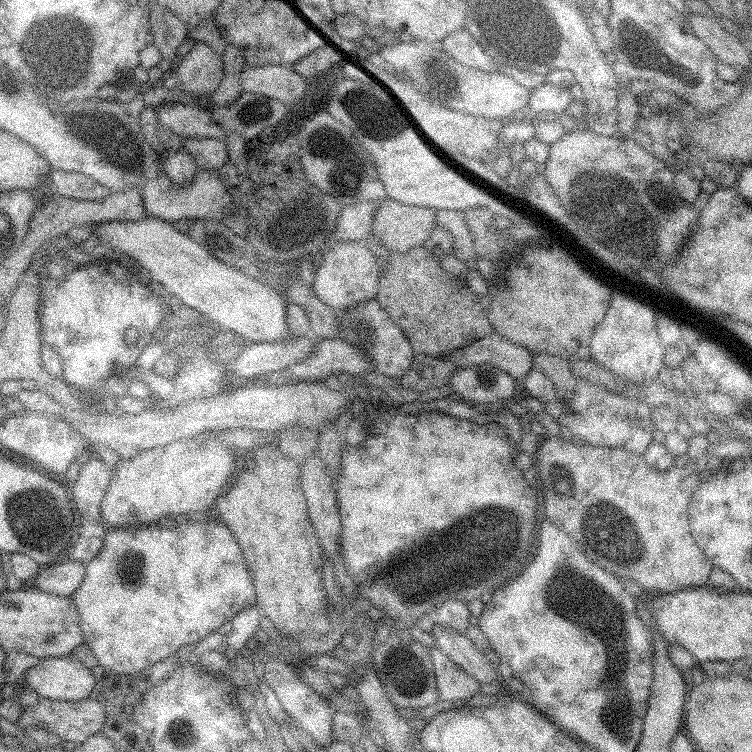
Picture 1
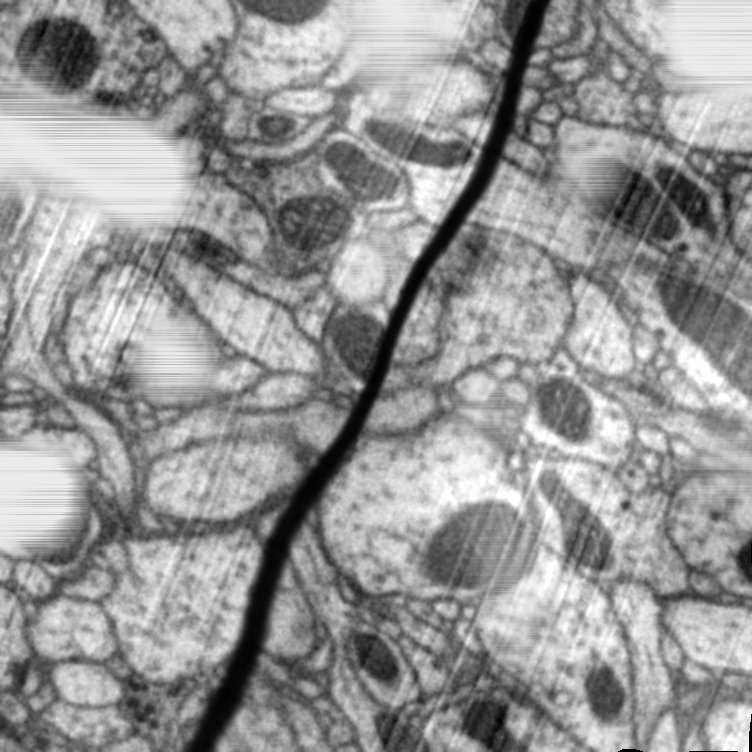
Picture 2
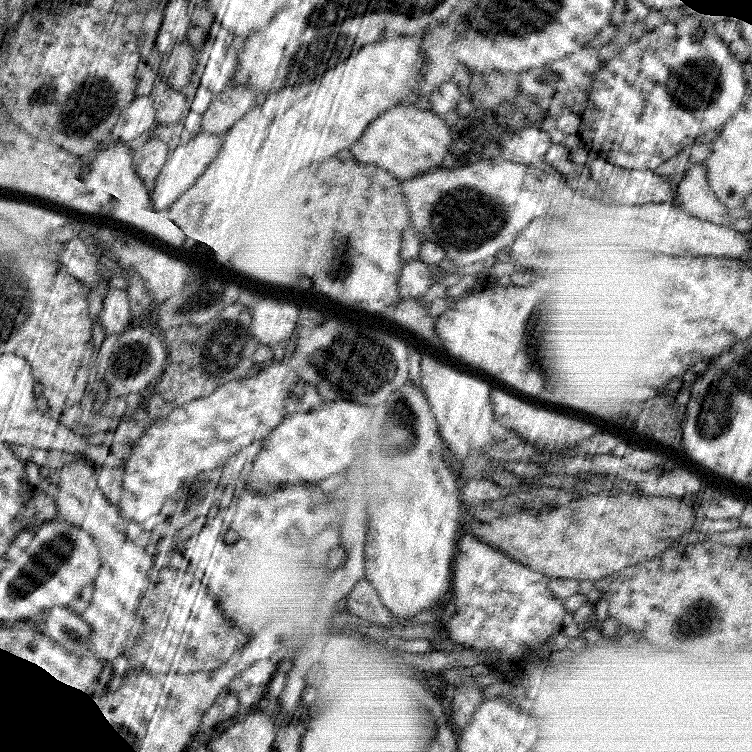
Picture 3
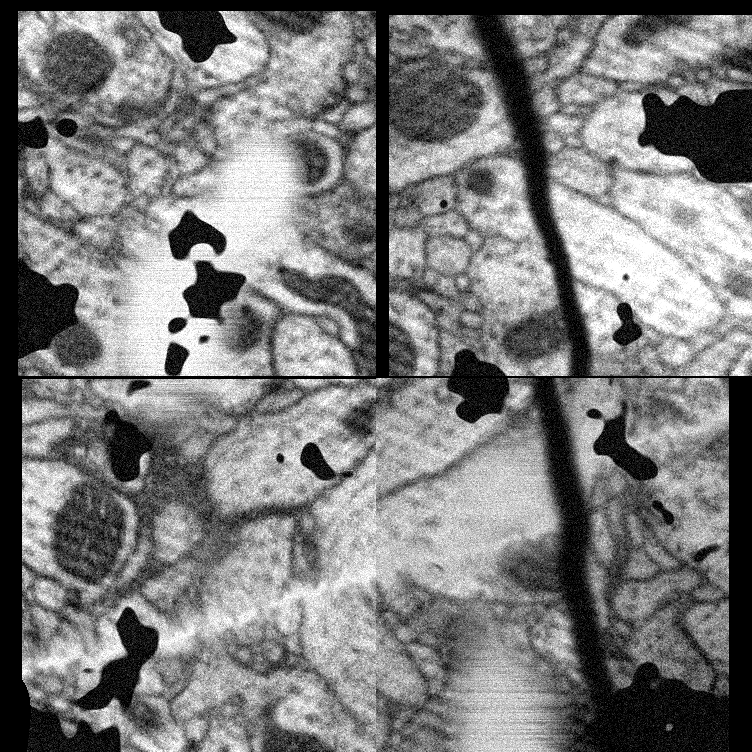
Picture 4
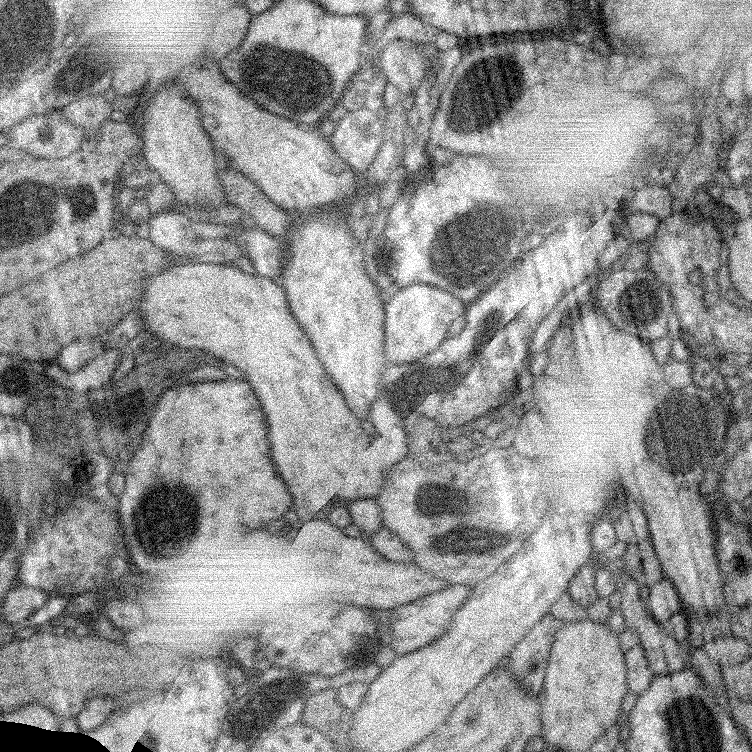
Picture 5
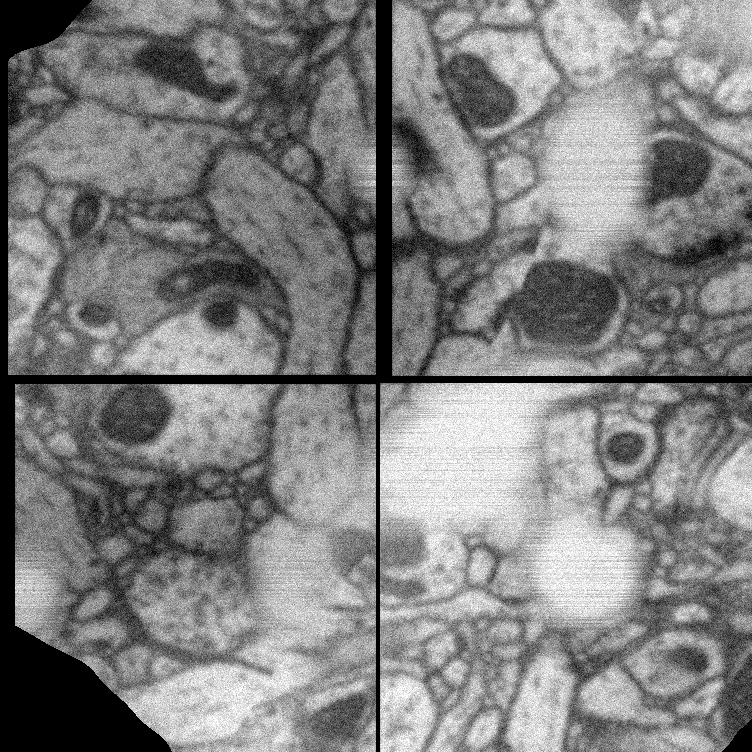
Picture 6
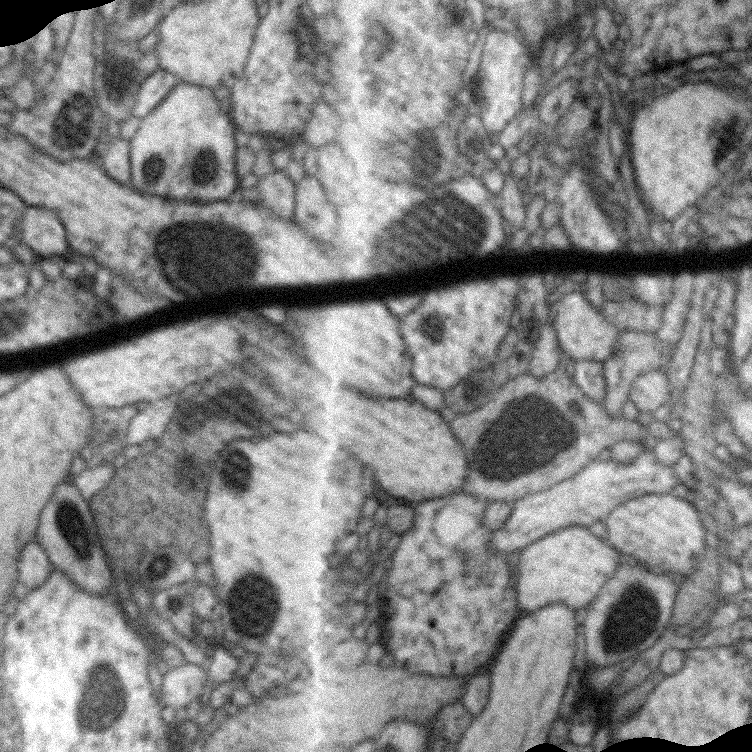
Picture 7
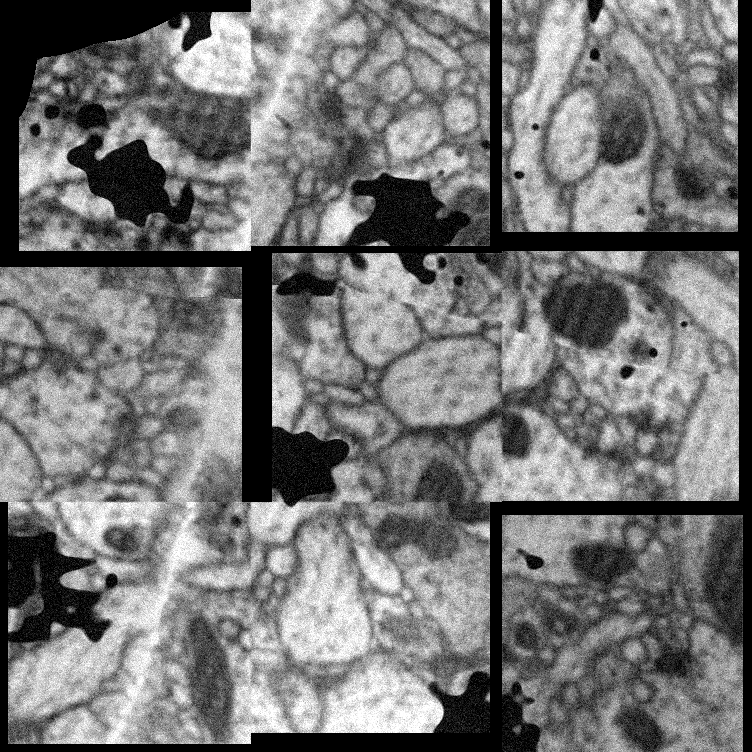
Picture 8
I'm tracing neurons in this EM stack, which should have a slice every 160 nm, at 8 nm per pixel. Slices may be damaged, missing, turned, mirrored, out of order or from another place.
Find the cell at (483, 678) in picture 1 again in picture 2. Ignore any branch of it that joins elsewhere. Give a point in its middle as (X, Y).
(438, 644)

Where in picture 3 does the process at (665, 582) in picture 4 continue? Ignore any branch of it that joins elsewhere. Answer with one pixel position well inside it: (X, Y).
(694, 196)

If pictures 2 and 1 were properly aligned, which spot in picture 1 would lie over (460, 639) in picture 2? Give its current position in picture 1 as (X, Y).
(476, 638)

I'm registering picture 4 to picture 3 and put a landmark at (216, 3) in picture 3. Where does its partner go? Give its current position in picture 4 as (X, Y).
(627, 104)

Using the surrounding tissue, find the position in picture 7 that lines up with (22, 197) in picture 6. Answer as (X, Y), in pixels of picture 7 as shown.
(18, 554)

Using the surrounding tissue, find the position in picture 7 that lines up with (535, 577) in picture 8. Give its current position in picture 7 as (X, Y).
(223, 564)

